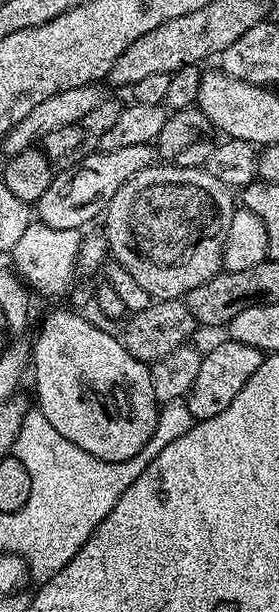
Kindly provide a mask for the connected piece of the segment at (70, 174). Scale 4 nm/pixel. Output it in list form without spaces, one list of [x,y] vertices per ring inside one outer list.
[[[142,144],[125,146],[122,150],[97,151],[72,168],[56,171],[51,177],[49,190],[45,190],[45,194],[41,194],[37,201],[38,223],[53,226],[53,230],[86,229],[90,220],[95,220],[98,216],[100,219],[106,213],[113,194],[117,194],[117,190],[121,190],[121,186],[125,186],[129,178],[152,167],[156,160],[156,149],[150,144]]]

